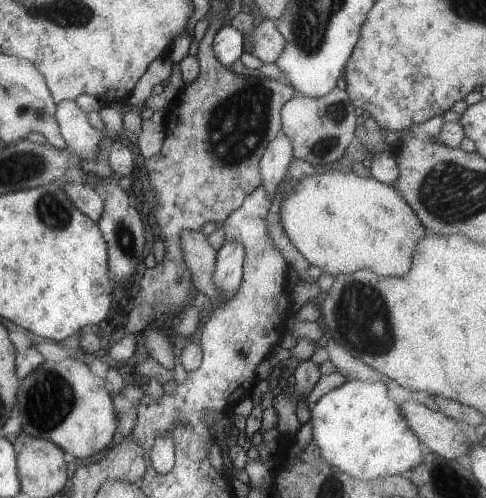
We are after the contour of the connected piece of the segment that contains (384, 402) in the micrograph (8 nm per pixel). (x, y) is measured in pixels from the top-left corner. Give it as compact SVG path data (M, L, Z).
M349 379L337 388L323 394L309 410L309 423L311 424L311 441L317 446L321 460L327 466L335 466L343 474L367 482L375 478L393 476L410 470L413 466L421 464L424 448L415 438L415 434L405 424L405 418L399 412L399 406L387 397L385 382L369 382L369 380Z

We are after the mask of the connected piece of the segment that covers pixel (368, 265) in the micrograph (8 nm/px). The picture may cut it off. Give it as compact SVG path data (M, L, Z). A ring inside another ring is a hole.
M328 169L322 174L303 176L297 186L284 192L279 204L280 224L293 248L305 258L307 264L333 276L362 269L381 277L403 276L411 265L413 246L428 232L392 186L385 186L372 177L359 177L352 171Z

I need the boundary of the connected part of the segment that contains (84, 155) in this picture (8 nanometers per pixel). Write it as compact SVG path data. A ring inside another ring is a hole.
M64 99L56 104L55 120L65 149L71 149L81 160L95 161L103 136L89 124L87 114L79 110L74 101Z

